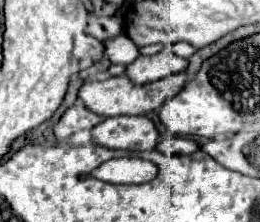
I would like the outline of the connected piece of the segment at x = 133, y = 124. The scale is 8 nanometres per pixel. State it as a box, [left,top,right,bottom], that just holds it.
[92,117,156,151]

